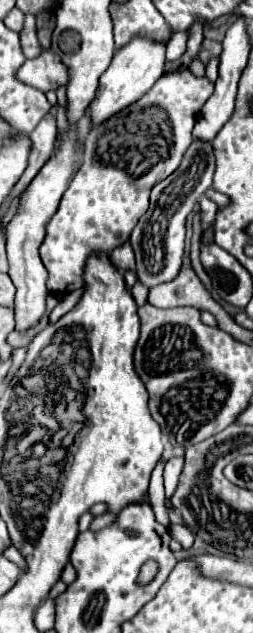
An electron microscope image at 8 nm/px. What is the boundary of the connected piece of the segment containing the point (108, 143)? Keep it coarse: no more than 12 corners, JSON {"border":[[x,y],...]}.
{"border":[[190,70],[92,128],[46,224],[48,290],[82,288],[180,166],[214,84]]}

